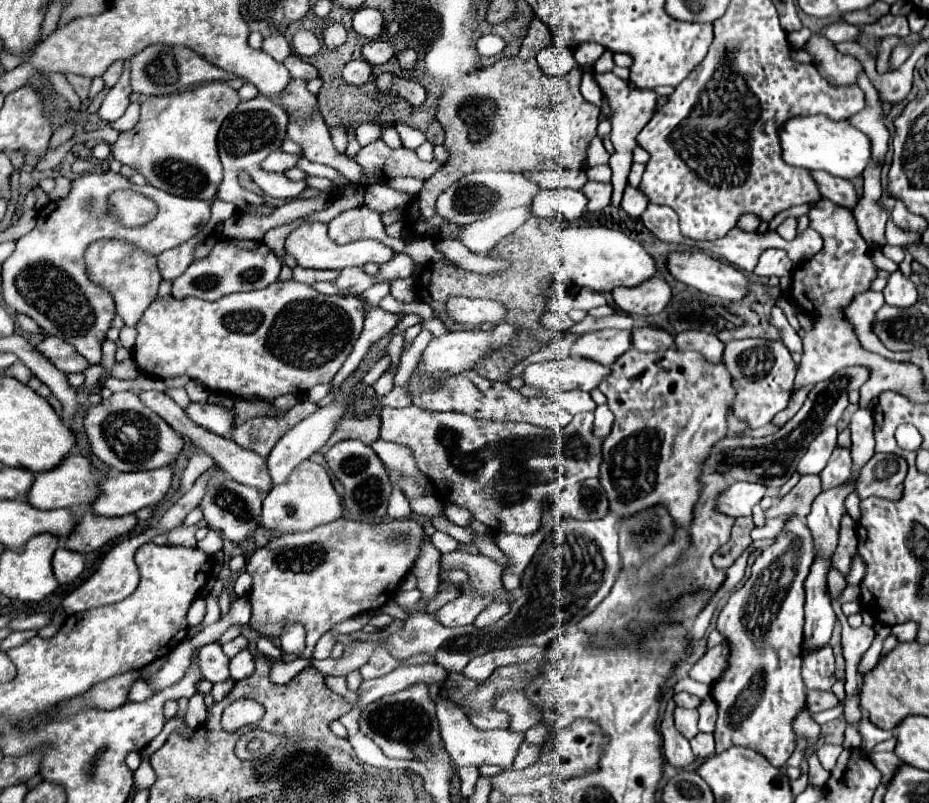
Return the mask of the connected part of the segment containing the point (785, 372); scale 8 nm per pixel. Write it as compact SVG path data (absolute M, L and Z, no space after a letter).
M767 339L731 341L725 347L725 365L733 377L733 387L737 389L733 413L749 427L757 429L767 425L779 411L783 411L789 405L789 399L793 395L797 363L791 359L789 349L781 341Z

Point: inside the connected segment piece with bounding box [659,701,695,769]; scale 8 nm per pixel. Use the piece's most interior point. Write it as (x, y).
(677, 751)

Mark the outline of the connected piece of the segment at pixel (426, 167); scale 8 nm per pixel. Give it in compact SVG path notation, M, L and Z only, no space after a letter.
M381 139L369 143L367 147L361 147L361 151L353 157L355 163L359 163L369 177L377 179L375 183L385 185L387 179L393 177L417 177L417 179L429 179L435 171L431 161L421 161L415 151L399 147L389 149Z

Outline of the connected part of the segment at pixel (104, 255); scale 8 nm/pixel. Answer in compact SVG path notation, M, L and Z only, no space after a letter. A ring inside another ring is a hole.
M101 239L87 247L85 265L87 265L89 279L95 285L105 287L105 291L109 291L113 295L117 313L123 317L125 325L135 327L139 323L143 311L157 299L157 289L161 283L161 273L157 269L157 257L153 257L149 253L141 253L141 249L137 249L133 243L127 243L127 241ZM139 275L143 275L143 279L137 279Z

